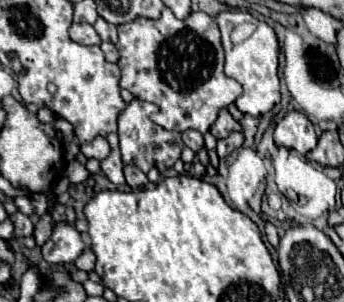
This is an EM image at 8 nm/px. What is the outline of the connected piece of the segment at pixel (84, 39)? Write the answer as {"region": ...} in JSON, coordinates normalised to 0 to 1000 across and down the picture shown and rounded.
{"region":[[[206,79],[201,126],[230,146],[294,146],[294,126],[282,119],[276,93],[259,79]]]}

